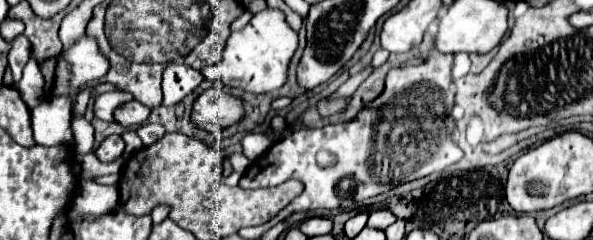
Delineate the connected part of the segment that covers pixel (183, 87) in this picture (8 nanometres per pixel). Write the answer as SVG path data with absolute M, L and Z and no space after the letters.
M169 63L169 67L163 73L163 103L161 105L175 105L185 95L189 95L199 83L203 81L201 73L191 69L189 65L175 65Z

